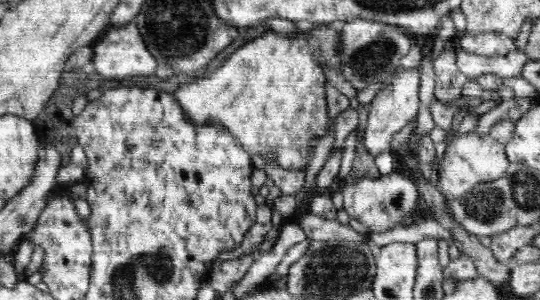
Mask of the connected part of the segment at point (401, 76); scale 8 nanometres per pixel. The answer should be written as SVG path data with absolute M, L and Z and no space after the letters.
M421 67L400 70L397 75L393 76L391 83L371 102L372 109L368 116L365 135L363 135L363 145L373 159L378 153L389 152L392 135L401 131L410 121L418 117L421 74Z

